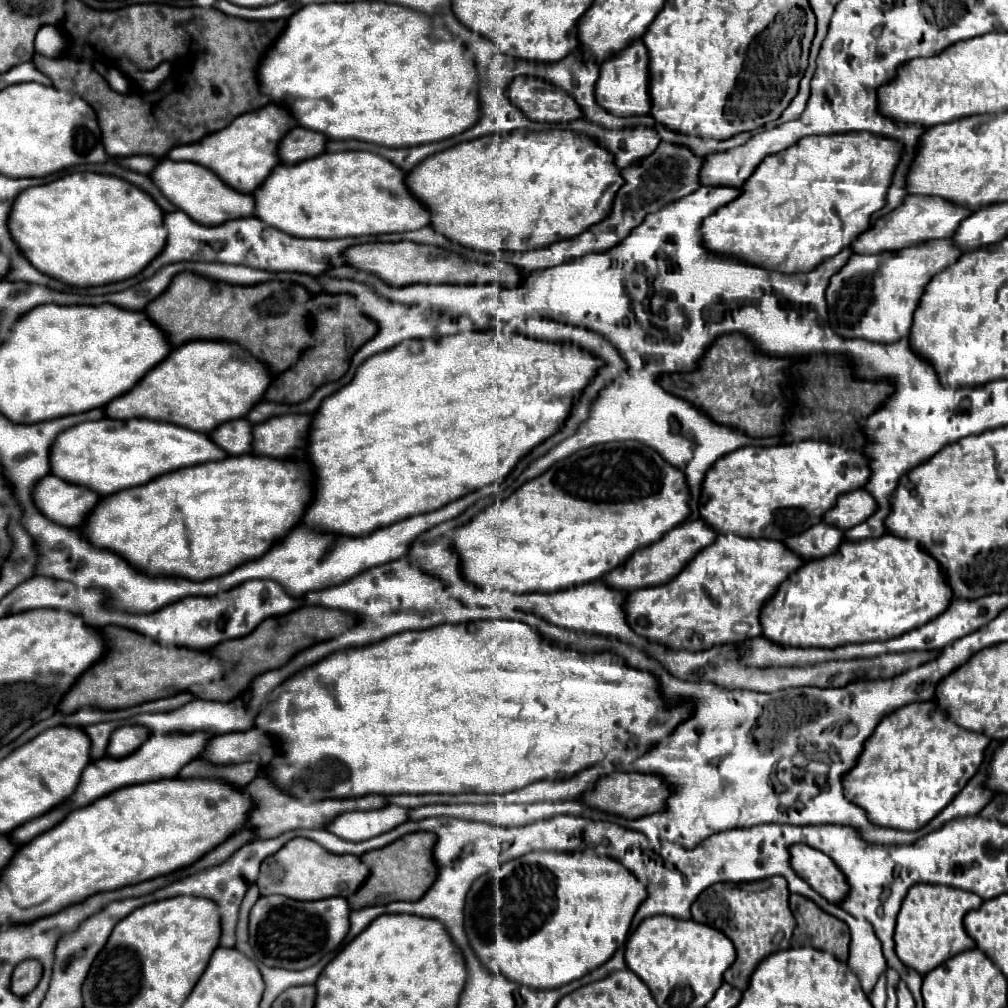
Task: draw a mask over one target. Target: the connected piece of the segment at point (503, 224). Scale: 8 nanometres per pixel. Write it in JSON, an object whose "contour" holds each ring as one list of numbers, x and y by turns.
{"contour":[[515,130,511,134,505,136,483,136,479,140,469,140,469,142,461,142,451,146,449,150,443,150,439,154,429,156,427,160,423,160,421,164,417,164,405,178,405,184,409,188,409,192,431,212,431,228,439,234,443,234,445,238,449,238,451,242,471,248,471,250,479,250,479,252,491,252,491,254,503,254,503,252,527,252,527,250,539,250,545,246,551,246,553,242,559,240,567,240,571,236,577,236,579,232,587,230,591,224,597,224,597,220,601,220,603,216,607,216,607,208,611,208,611,200,615,198,615,192,619,190,619,186,623,184,623,178,619,174,619,168,613,164,613,156,603,150,599,144,595,144,591,138,583,136,583,134,575,134,575,132,567,132,567,130,541,130,541,132,533,132,533,130]]}

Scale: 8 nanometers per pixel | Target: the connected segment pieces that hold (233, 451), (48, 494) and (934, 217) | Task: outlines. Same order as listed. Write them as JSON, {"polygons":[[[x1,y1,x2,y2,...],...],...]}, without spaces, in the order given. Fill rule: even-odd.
{"polygons":[[[239,418,239,420,223,422,219,428,209,432,209,438,219,448,223,448,229,456,239,456,251,452,251,428,253,426,247,424,247,420]],[[43,476,33,486,33,504,55,524,79,526,97,504,99,496,81,486,71,486,55,476]],[[907,196,905,202,895,208,893,212,881,216,875,220,875,224,859,234,851,250,853,254,881,254,881,252,893,252,893,250,903,250,909,246,917,246,921,242,929,240,939,240,939,238,951,238,953,222,959,224,963,216,969,216,971,212,963,212,963,208,955,208,955,204,943,204,943,200,923,200,921,196]]]}

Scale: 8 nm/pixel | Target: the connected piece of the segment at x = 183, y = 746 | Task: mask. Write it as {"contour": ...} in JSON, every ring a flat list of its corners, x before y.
{"contour":[[149,736,147,742,135,750,131,756,125,758,99,758,93,760,81,774,81,782,75,788,75,792,61,804,57,804,55,808,51,808,49,812,41,814,39,818,31,818,27,820,23,826,17,826,9,838,13,844,25,844,27,840,33,840,39,832,45,832,47,828,53,828,55,824,59,824,59,820,63,820,69,812,73,812,75,808,83,808,91,802,95,802,101,796,107,796,119,788,125,786,133,786,133,784,143,784,143,782,155,782,155,780,165,780,165,778,177,778,179,770,189,764,191,760,195,760,195,752,199,752,199,748,203,748,203,740,209,740,211,736]]}

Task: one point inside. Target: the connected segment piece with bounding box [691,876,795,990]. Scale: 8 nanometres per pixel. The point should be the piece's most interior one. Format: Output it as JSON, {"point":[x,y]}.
{"point":[759,925]}

